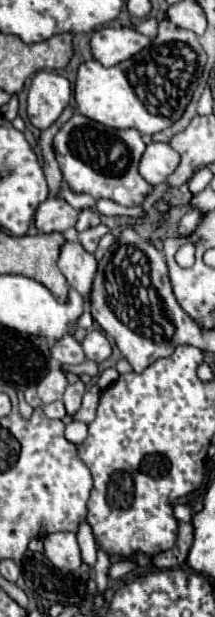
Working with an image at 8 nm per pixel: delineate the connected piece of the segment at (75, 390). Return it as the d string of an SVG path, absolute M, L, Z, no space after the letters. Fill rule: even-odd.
M75 382L75 384L69 384L69 386L67 386L65 396L63 396L67 414L75 414L75 412L81 408L81 398L83 398L83 394L85 394L85 384L83 384L83 382Z

